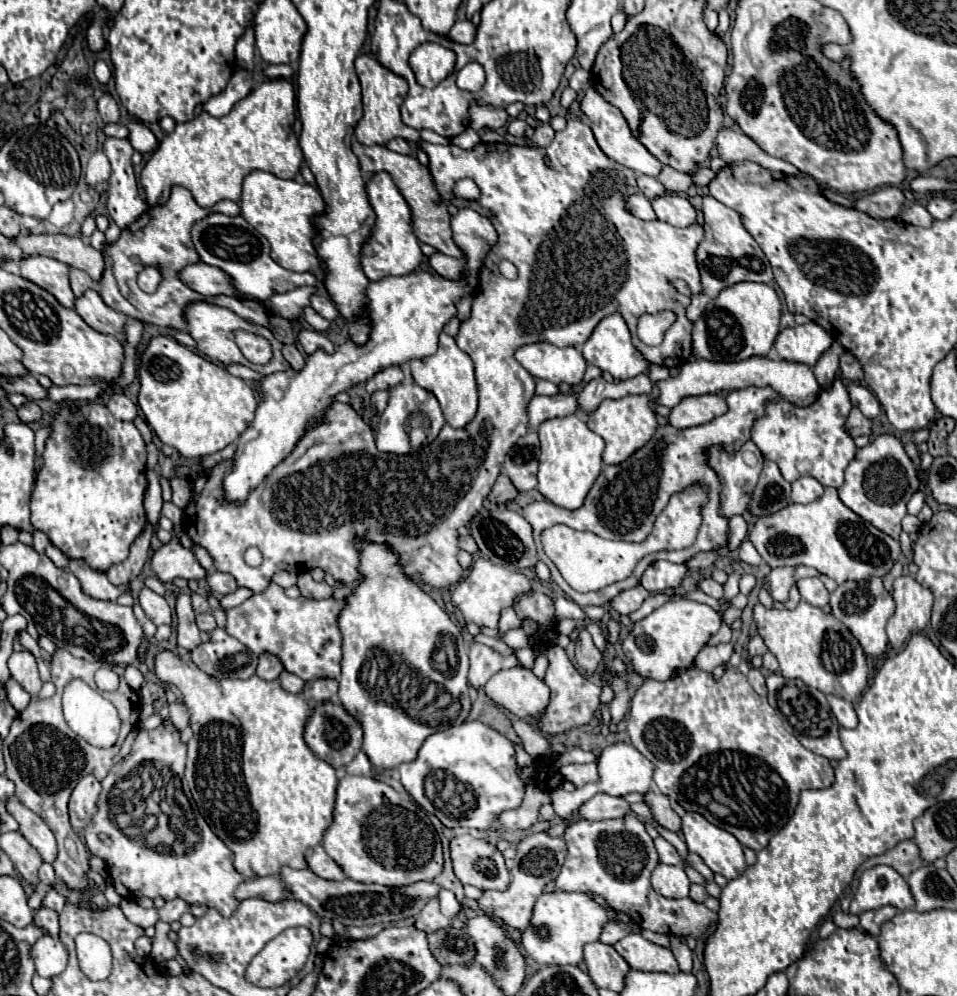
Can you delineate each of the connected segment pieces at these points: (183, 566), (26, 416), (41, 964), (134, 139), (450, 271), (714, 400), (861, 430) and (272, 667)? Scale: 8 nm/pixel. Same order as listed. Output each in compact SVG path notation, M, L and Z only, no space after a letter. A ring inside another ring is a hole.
M174 524L171 542L163 544L151 558L151 570L163 582L173 582L175 578L203 580L207 576L207 570L197 562L195 554L179 546L177 532L181 530L181 527Z
M27 402L27 404L23 404L23 406L19 408L19 418L21 418L21 422L25 422L25 424L39 420L41 414L43 414L43 412L41 412L41 408L39 408L35 402Z
M43 936L31 948L31 956L35 962L35 970L39 976L51 978L65 970L67 966L67 950L65 946L51 936Z
M131 120L131 122L127 124L127 128L129 128L129 132L131 132L129 142L131 142L131 146L133 146L137 152L147 154L147 152L151 152L151 150L157 146L157 138L153 136L153 132L151 132L145 124Z
M437 252L429 258L429 266L433 268L435 274L449 278L449 280L457 280L466 266L466 258L451 258L451 256Z
M693 396L685 398L671 410L669 424L675 428L691 428L711 422L717 416L727 412L727 402L723 396Z
M853 408L853 410L851 410L851 414L849 414L849 418L847 418L845 428L847 428L847 432L849 432L849 436L851 436L851 438L863 436L863 434L865 434L865 436L869 436L869 434L871 434L871 428L873 428L873 422L869 422L869 420L861 414L861 410Z
M261 654L259 656L259 666L257 666L257 676L263 680L277 680L279 674L283 672L283 664L277 656L273 654Z

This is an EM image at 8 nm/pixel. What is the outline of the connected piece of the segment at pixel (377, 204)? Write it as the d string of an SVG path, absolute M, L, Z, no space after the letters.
M377 172L373 174L367 184L367 194L369 202L377 214L375 224L371 228L371 234L367 242L363 244L361 252L361 270L363 274L375 282L385 276L405 276L411 274L423 260L423 252L419 248L419 240L413 234L413 222L411 222L411 208L405 198L399 198L399 188L391 180L387 172Z

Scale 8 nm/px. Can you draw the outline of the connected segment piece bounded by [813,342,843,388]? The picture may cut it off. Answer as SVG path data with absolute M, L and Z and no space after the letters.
M833 344L823 356L821 360L817 362L817 366L813 366L813 374L817 378L817 384L821 388L831 388L833 386L833 380L837 376L837 370L839 370L839 354L843 352L843 346L841 344Z

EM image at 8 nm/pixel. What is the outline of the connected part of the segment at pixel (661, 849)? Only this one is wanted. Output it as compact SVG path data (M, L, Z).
M655 838L655 848L657 848L657 852L659 852L659 860L663 862L663 864L673 864L673 866L677 866L679 862L681 862L681 856L679 856L679 852L675 850L675 846L671 846L665 838Z

